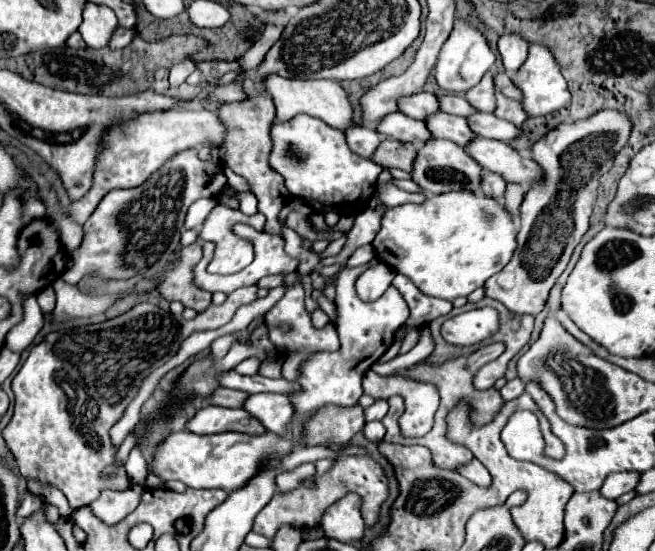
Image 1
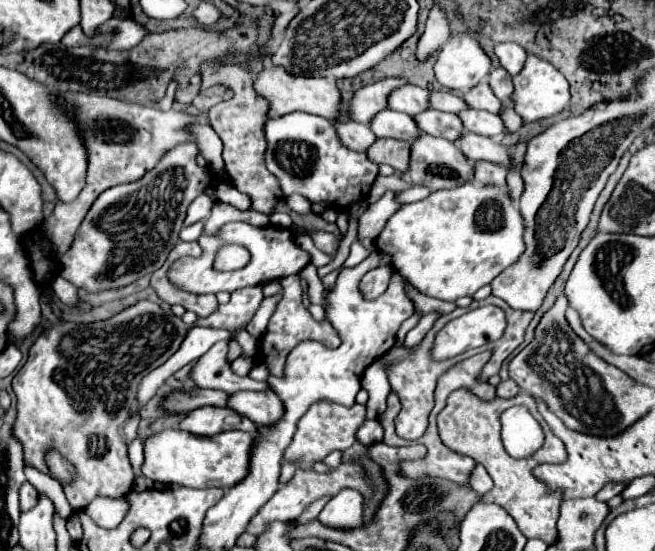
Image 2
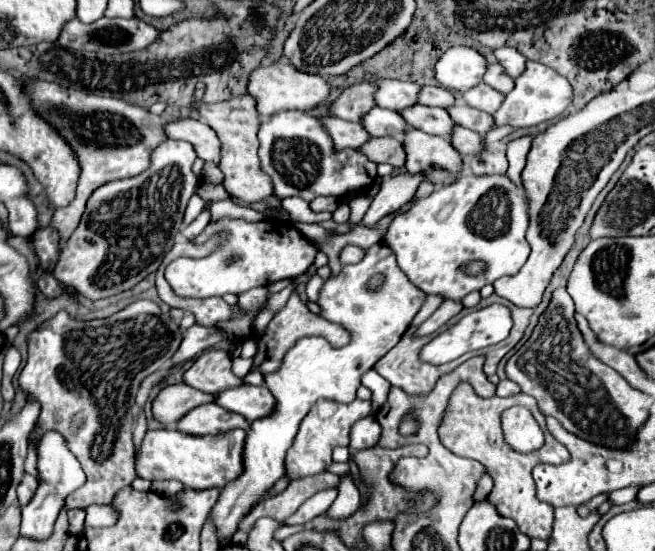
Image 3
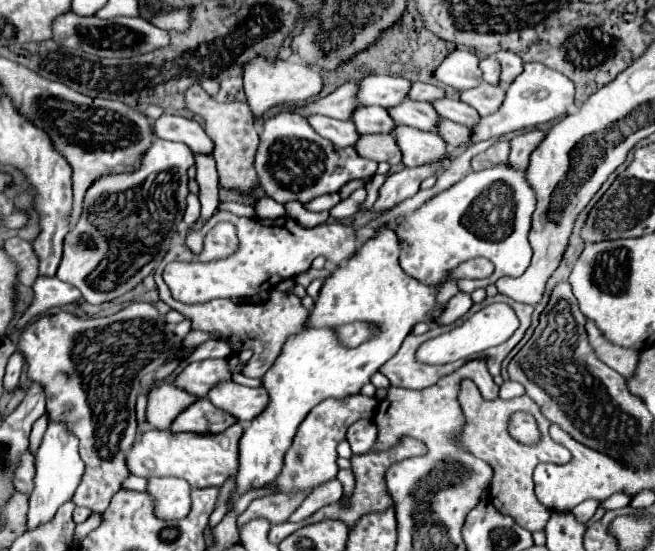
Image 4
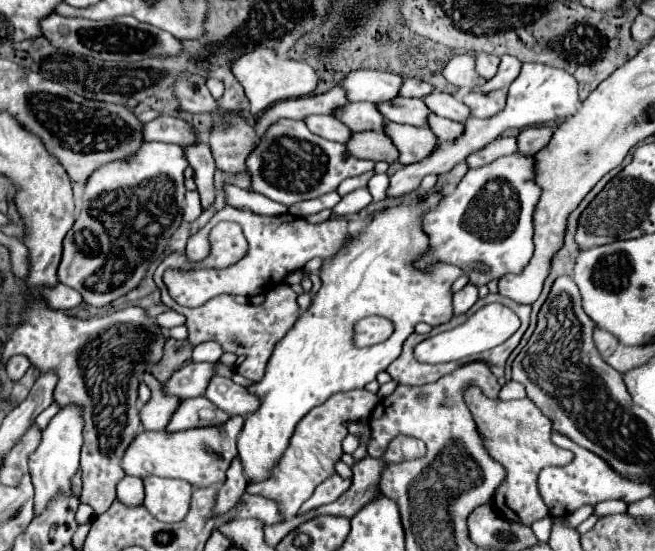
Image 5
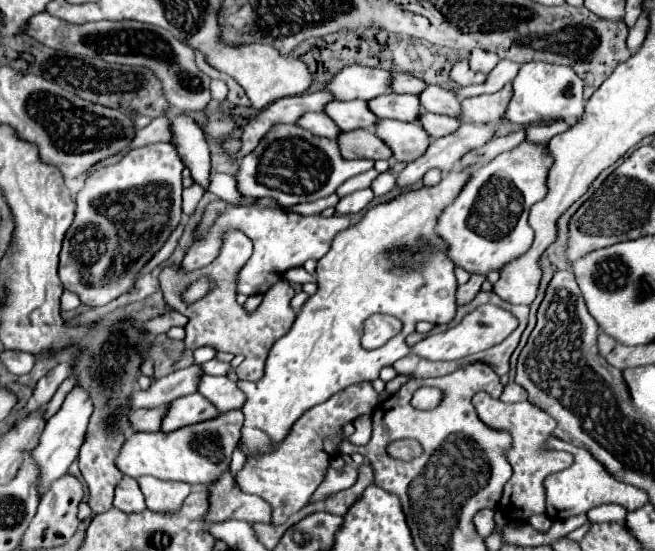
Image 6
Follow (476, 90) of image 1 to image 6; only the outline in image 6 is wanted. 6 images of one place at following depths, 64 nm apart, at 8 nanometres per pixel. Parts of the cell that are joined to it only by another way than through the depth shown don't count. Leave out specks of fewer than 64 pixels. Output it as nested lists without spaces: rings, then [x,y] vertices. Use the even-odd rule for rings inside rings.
[[[506,84],[502,90],[494,94],[466,98],[462,100],[462,118],[474,124],[492,124],[494,120],[500,120],[500,116],[504,116],[510,98],[512,84]]]

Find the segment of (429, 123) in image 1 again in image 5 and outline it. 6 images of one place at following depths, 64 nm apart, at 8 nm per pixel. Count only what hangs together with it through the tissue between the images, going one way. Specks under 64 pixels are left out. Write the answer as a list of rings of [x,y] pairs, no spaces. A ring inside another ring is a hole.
[[[396,96],[394,100],[388,102],[378,102],[376,108],[386,120],[412,126],[424,126],[430,114],[430,110],[420,98],[404,98],[404,96]]]

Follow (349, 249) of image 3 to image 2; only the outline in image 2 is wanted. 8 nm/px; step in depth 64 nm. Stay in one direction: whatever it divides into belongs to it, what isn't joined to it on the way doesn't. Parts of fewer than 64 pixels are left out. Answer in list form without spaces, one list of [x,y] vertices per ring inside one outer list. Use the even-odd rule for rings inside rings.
[[[354,242],[352,248],[350,248],[350,256],[346,258],[344,266],[356,266],[356,264],[360,264],[368,254],[370,254],[370,252],[368,252],[360,242]]]

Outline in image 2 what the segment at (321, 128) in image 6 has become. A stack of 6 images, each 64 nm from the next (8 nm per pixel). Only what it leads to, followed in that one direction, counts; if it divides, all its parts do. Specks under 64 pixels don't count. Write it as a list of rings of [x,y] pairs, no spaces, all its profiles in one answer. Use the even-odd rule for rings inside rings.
[[[346,120],[346,122],[336,122],[334,126],[336,126],[340,142],[350,150],[366,152],[366,148],[376,140],[372,130],[366,124],[360,124],[360,122]]]

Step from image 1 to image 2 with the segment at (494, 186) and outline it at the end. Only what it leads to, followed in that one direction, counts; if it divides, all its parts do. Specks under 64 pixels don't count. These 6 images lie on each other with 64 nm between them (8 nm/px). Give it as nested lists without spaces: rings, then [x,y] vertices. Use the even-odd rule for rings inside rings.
[[[474,162],[474,180],[478,184],[506,184],[506,166],[498,162]]]

